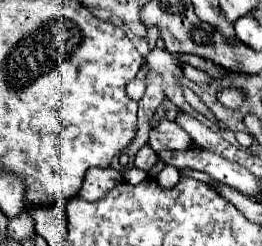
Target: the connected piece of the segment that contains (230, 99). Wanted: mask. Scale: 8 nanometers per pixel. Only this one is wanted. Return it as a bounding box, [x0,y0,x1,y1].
[218,87,246,109]

